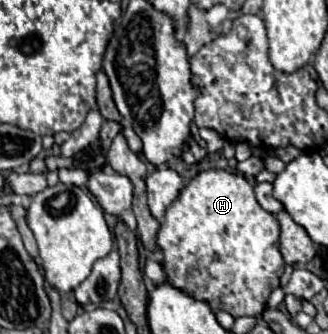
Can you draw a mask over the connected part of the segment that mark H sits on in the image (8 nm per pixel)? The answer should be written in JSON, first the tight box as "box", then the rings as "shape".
{"box":[157,169,285,317],"shape":[[[221,169],[203,171],[183,187],[179,199],[165,213],[157,235],[157,245],[165,255],[163,267],[167,281],[173,287],[183,289],[195,299],[207,301],[213,311],[223,309],[233,317],[261,315],[271,291],[279,287],[279,279],[285,267],[285,261],[279,253],[277,217],[257,203],[253,185],[243,175],[227,173]]]}

